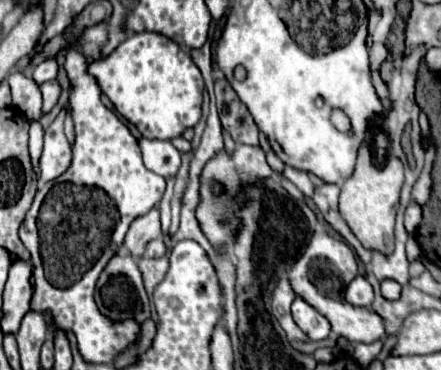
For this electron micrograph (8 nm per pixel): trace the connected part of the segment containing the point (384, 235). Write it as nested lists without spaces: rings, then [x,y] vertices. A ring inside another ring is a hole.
[[[372,142],[360,146],[356,170],[346,178],[340,192],[340,212],[348,222],[356,238],[370,250],[380,250],[384,254],[392,252],[394,246],[394,216],[400,198],[400,188],[404,182],[404,168],[398,158],[388,158],[384,164],[376,164],[372,158]]]

